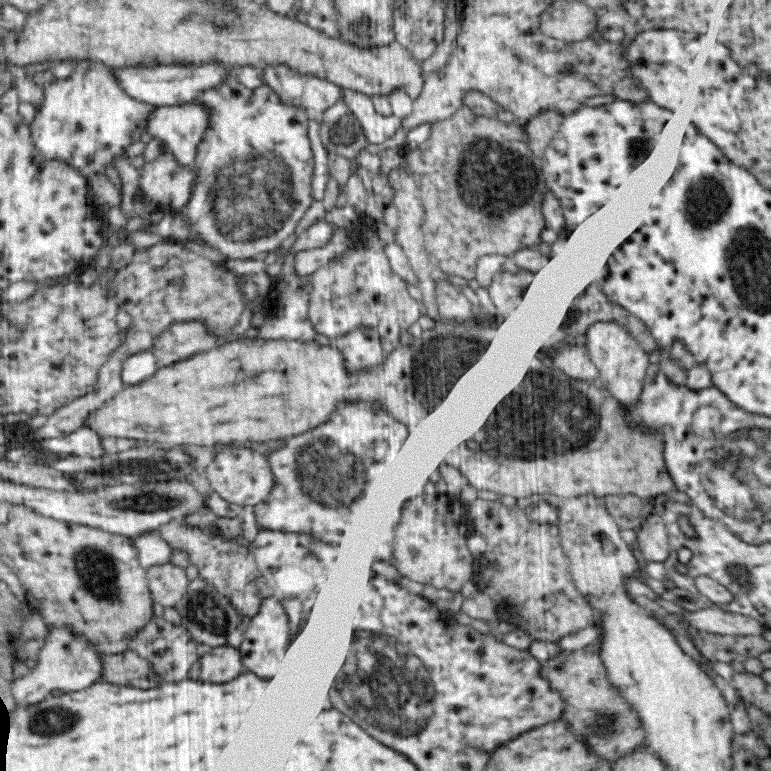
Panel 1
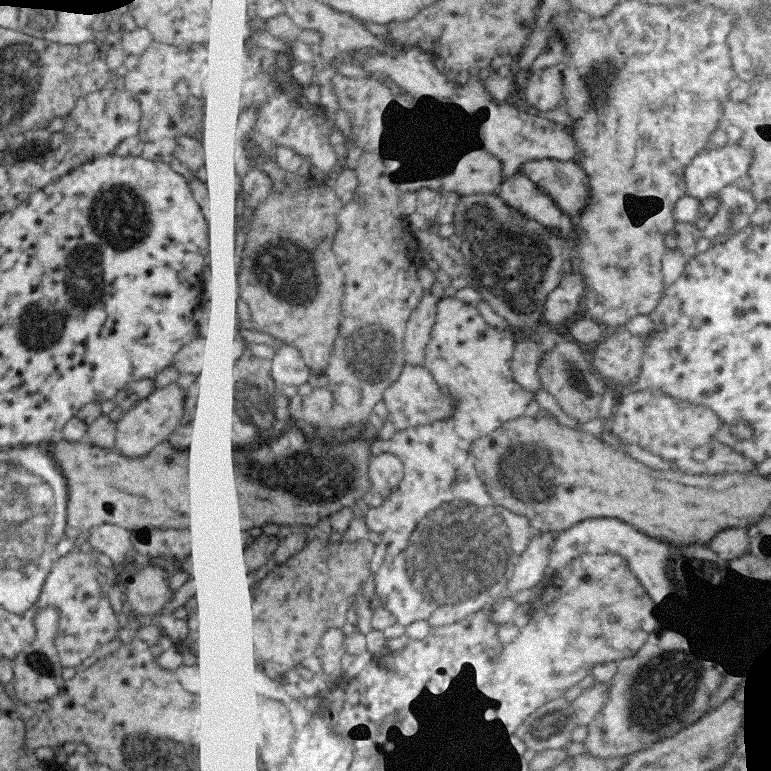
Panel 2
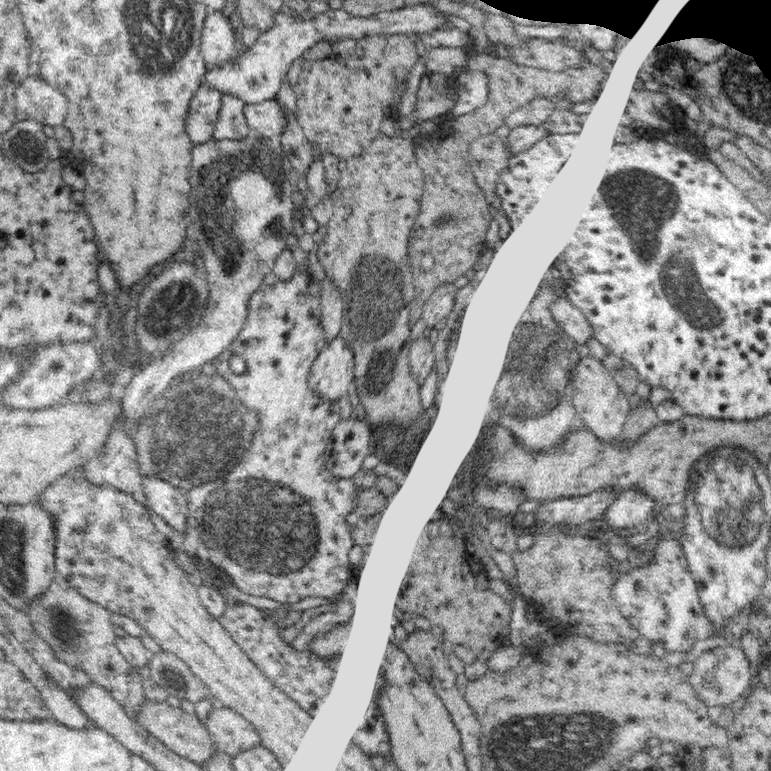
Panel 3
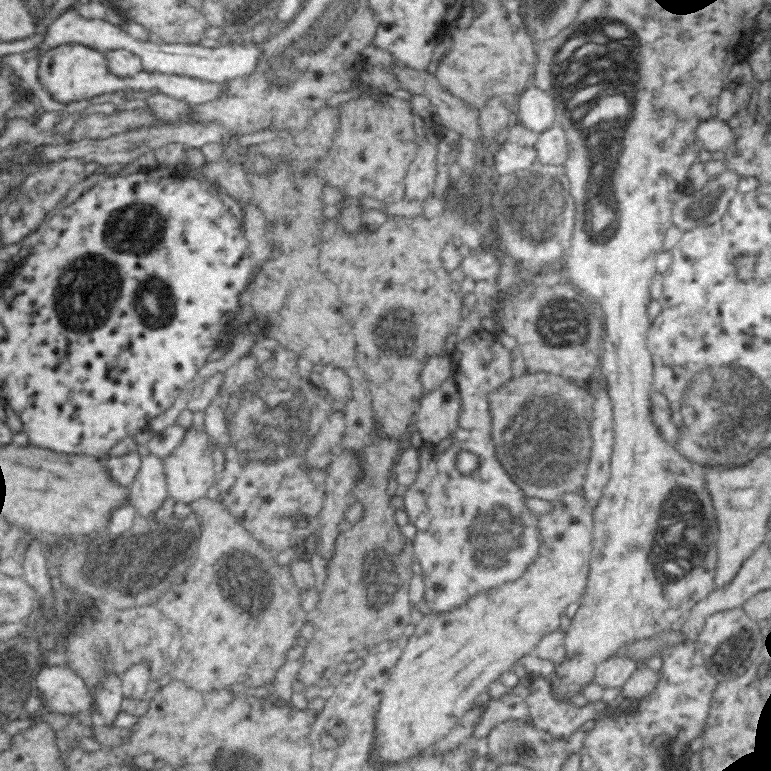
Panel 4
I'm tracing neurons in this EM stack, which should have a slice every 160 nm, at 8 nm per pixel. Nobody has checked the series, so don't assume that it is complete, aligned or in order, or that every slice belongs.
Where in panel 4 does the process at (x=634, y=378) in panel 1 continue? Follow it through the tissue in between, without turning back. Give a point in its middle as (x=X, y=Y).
(x=189, y=472)

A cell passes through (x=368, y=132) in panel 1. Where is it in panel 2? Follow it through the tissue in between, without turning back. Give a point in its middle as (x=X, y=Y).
(x=476, y=171)

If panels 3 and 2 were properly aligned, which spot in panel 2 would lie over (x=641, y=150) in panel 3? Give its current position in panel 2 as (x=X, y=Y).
(x=110, y=162)

